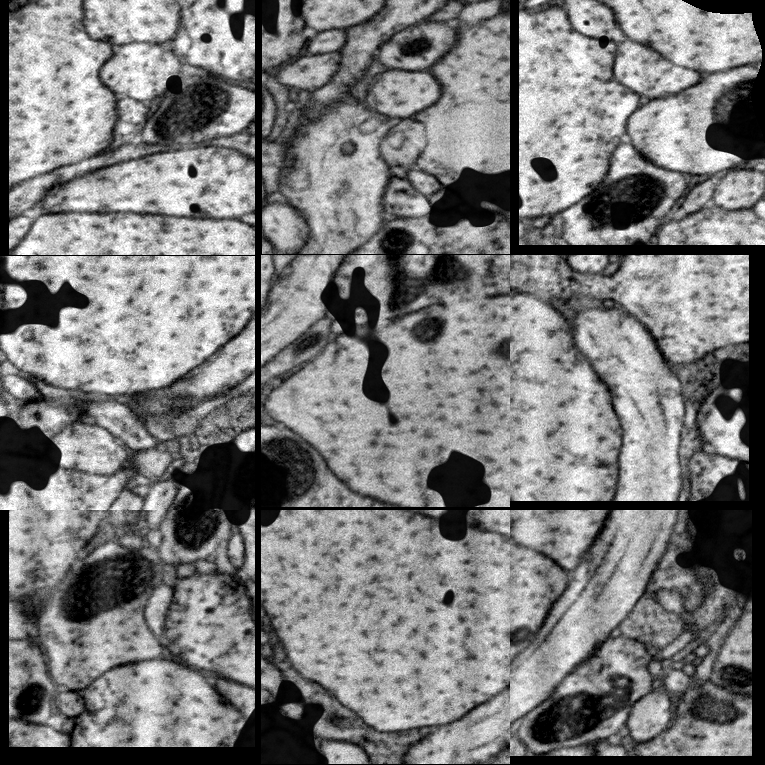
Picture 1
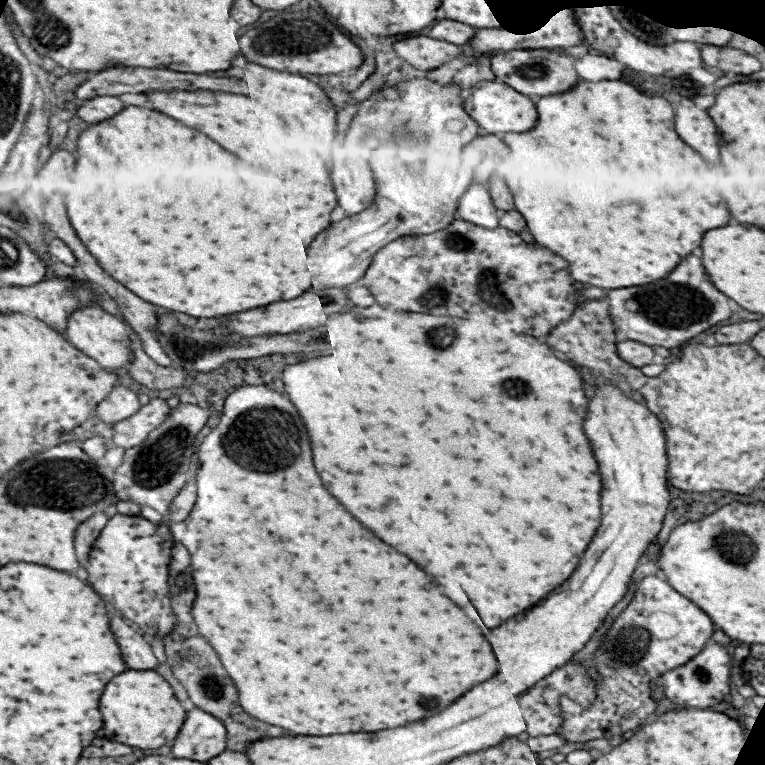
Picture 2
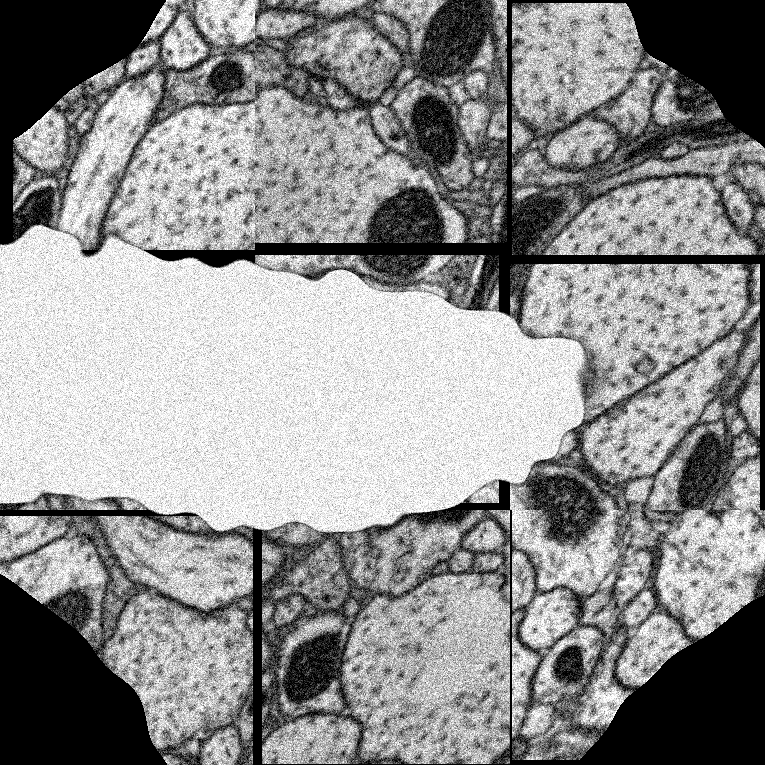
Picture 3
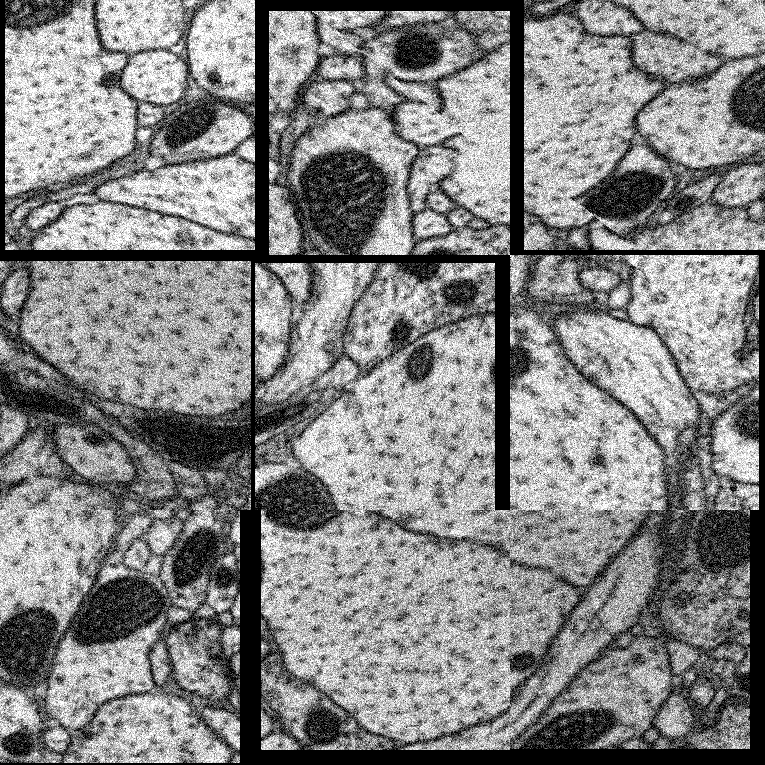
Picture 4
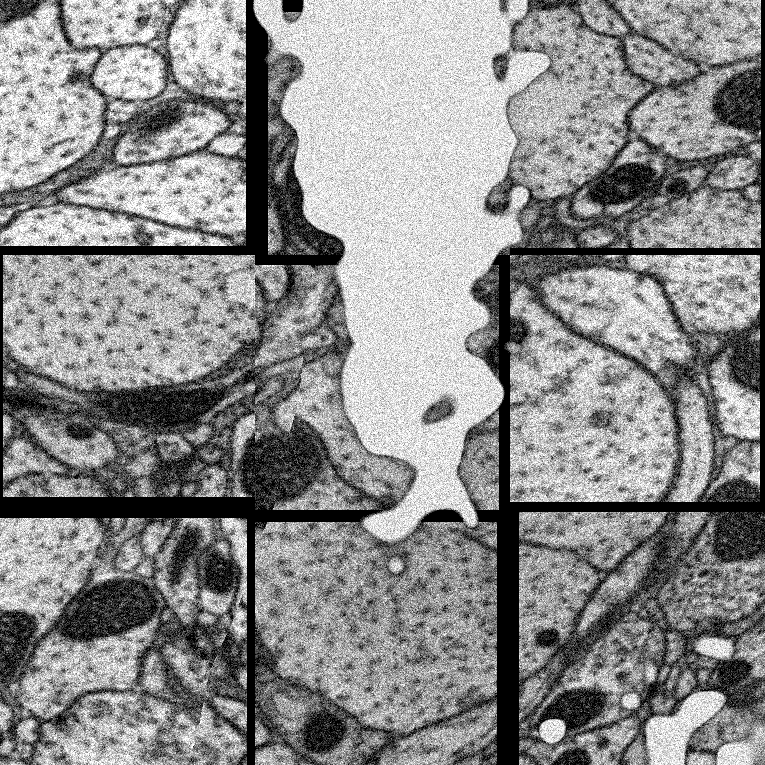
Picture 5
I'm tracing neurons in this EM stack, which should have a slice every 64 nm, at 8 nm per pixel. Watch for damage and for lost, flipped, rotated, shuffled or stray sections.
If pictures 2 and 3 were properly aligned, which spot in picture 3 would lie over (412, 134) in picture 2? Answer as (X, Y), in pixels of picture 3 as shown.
(571, 525)

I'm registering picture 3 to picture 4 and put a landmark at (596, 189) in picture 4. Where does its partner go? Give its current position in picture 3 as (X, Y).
(337, 656)

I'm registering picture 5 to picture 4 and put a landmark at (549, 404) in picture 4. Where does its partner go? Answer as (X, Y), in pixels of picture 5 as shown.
(544, 370)

